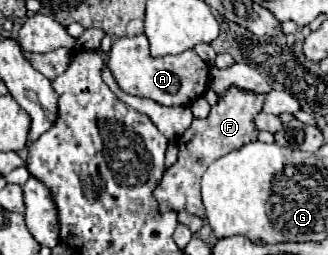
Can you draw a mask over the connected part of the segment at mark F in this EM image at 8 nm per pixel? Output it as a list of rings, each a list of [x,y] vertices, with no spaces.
[[[230,88],[218,100],[218,104],[212,106],[208,118],[192,122],[192,126],[182,134],[184,144],[178,144],[178,160],[170,168],[166,168],[160,184],[154,190],[154,198],[158,200],[160,212],[186,210],[188,214],[200,216],[202,220],[206,218],[204,206],[200,200],[200,178],[210,162],[256,140],[254,116],[260,112],[262,102],[264,102],[262,94],[244,92],[240,88]]]

